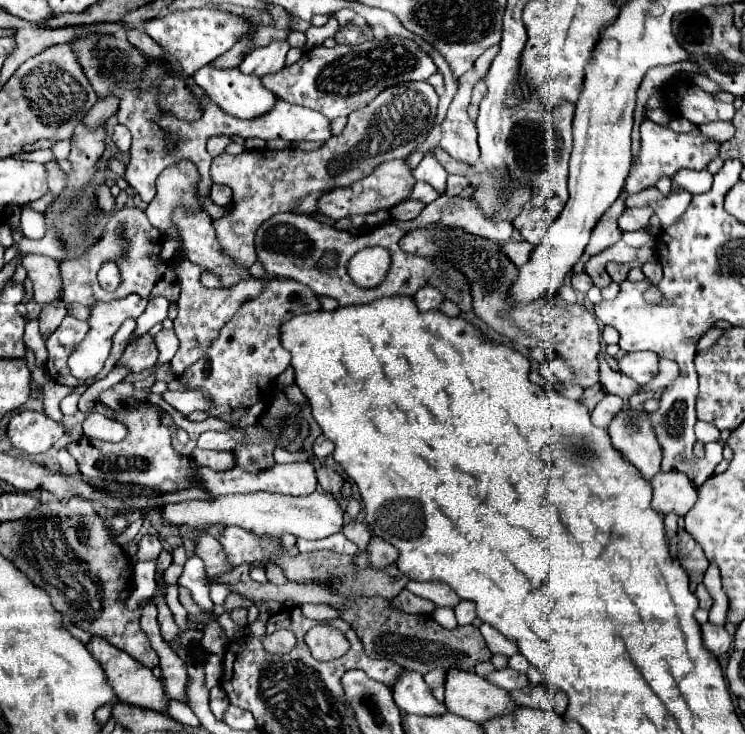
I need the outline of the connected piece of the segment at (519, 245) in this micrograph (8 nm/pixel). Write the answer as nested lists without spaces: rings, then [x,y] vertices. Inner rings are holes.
[[[508,241],[502,247],[504,247],[504,253],[512,259],[512,263],[516,263],[518,267],[528,263],[528,259],[534,251],[534,245],[528,243],[528,241]]]

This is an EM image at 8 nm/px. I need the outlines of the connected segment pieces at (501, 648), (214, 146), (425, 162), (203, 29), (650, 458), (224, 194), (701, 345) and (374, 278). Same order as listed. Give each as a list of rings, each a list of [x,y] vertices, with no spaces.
[[[482,623],[480,631],[482,631],[482,635],[484,635],[484,639],[486,639],[486,643],[488,643],[488,647],[490,647],[490,651],[492,651],[494,655],[512,657],[514,653],[518,653],[516,643],[512,643],[512,641],[510,641],[510,639],[506,639],[504,635],[500,635],[492,625]]]
[[[227,135],[213,136],[207,142],[207,151],[214,158],[224,153],[225,148],[232,142],[232,137]]]
[[[430,147],[424,155],[424,159],[420,161],[420,165],[414,169],[414,177],[420,181],[430,183],[434,189],[438,189],[438,193],[444,193],[446,187],[446,169],[440,165],[440,161],[434,157],[434,147]]]
[[[200,7],[200,9],[180,9],[164,17],[146,19],[142,27],[168,55],[176,59],[176,63],[180,63],[182,71],[188,71],[188,75],[192,75],[196,69],[212,63],[218,55],[228,51],[236,43],[236,39],[248,31],[248,21],[220,9]]]
[[[624,407],[608,427],[612,445],[636,467],[640,469],[644,481],[652,481],[652,477],[660,471],[662,451],[652,433],[648,421],[644,421],[642,411],[634,411]]]
[[[214,185],[214,187],[212,187],[212,193],[210,193],[210,199],[212,199],[216,205],[226,207],[226,205],[232,203],[232,191],[230,191],[230,187],[226,187],[226,185]]]
[[[711,328],[704,334],[704,337],[700,339],[697,343],[697,350],[708,349],[708,347],[712,347],[719,338],[723,335],[724,330],[719,328]]]
[[[372,247],[356,253],[348,263],[350,277],[360,287],[376,287],[390,267],[390,253],[382,247]]]

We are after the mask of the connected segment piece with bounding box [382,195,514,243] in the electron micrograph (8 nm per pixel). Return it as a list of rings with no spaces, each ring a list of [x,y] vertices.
[[[440,195],[436,201],[428,203],[422,213],[412,219],[412,221],[384,221],[382,225],[392,223],[404,231],[416,229],[416,227],[426,227],[428,223],[444,223],[444,225],[454,225],[462,227],[468,233],[484,235],[486,239],[492,239],[496,243],[504,243],[512,237],[512,223],[510,221],[494,221],[488,217],[470,197],[448,197]]]

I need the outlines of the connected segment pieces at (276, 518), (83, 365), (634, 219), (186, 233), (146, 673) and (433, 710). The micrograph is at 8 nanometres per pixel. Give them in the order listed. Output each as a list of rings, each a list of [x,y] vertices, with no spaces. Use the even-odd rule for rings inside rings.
[[[254,491],[254,493],[232,493],[204,501],[182,501],[170,503],[162,507],[162,519],[178,525],[178,527],[192,527],[192,529],[208,529],[212,525],[236,525],[254,535],[268,535],[268,537],[282,537],[284,533],[292,533],[304,539],[322,539],[330,533],[341,531],[344,526],[345,512],[338,507],[338,501],[328,493],[314,491],[312,495],[292,497],[268,491]],[[341,523],[338,526],[337,524]]]
[[[128,295],[128,297],[122,297],[122,299],[108,301],[108,303],[102,303],[102,301],[92,303],[92,305],[90,305],[90,317],[88,317],[90,331],[88,331],[88,335],[84,337],[84,341],[82,341],[80,345],[76,345],[74,353],[72,353],[70,359],[68,359],[68,367],[70,367],[72,375],[74,375],[74,377],[80,377],[80,381],[94,377],[94,375],[102,369],[104,361],[106,361],[108,355],[110,355],[112,335],[116,333],[116,329],[120,327],[120,323],[122,323],[124,319],[128,319],[128,317],[138,319],[140,313],[146,309],[146,303],[148,303],[148,299],[144,299],[144,297],[140,297],[140,295]]]
[[[640,207],[640,209],[624,209],[624,213],[618,219],[618,227],[620,231],[636,231],[636,229],[644,229],[646,221],[650,219],[650,215],[654,213],[654,209],[650,207]]]
[[[178,211],[174,219],[176,227],[180,227],[188,257],[200,267],[214,271],[222,279],[222,287],[224,277],[250,277],[248,269],[234,267],[232,261],[222,255],[222,249],[214,237],[212,217],[206,211],[202,211],[200,215],[184,215],[184,211]]]
[[[90,637],[90,641],[86,643],[86,649],[92,653],[94,659],[100,661],[108,685],[114,689],[114,693],[128,705],[138,705],[144,709],[152,709],[152,711],[166,711],[166,693],[164,693],[164,685],[160,679],[156,679],[152,675],[152,671],[148,667],[144,667],[142,663],[136,663],[136,659],[132,659],[128,653],[112,647],[110,643],[106,643],[102,637]]]
[[[402,671],[396,683],[392,685],[392,693],[402,713],[440,715],[446,711],[446,705],[436,703],[430,687],[424,683],[424,677],[416,671]]]

